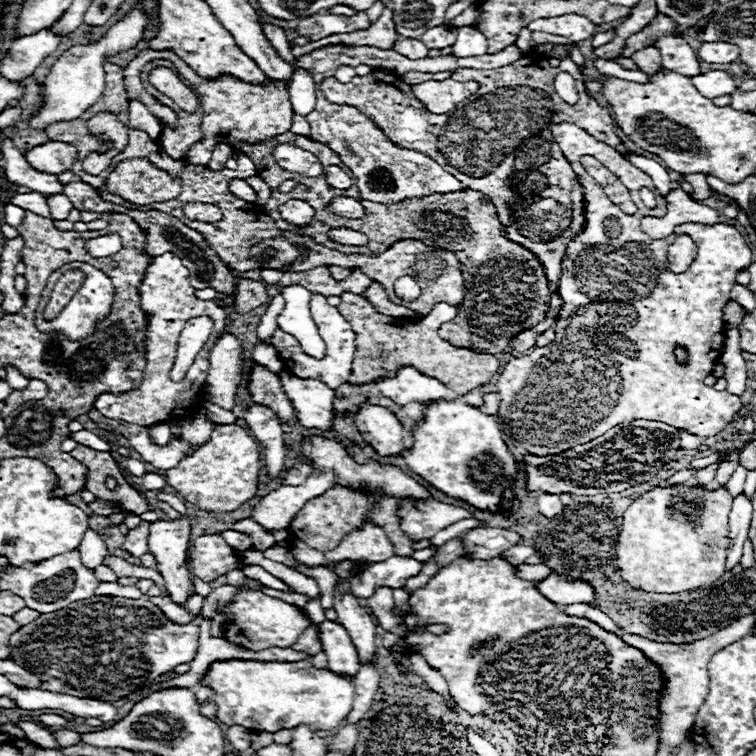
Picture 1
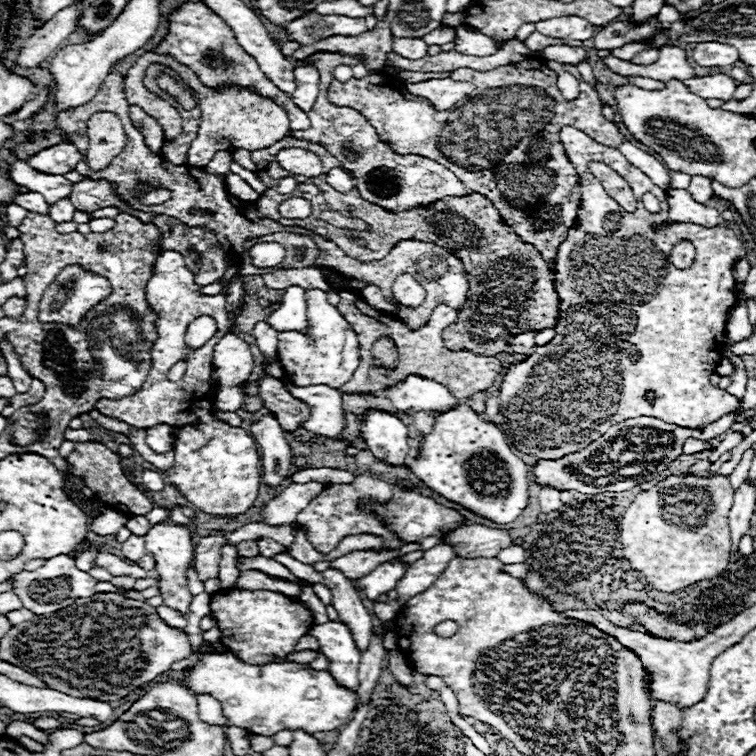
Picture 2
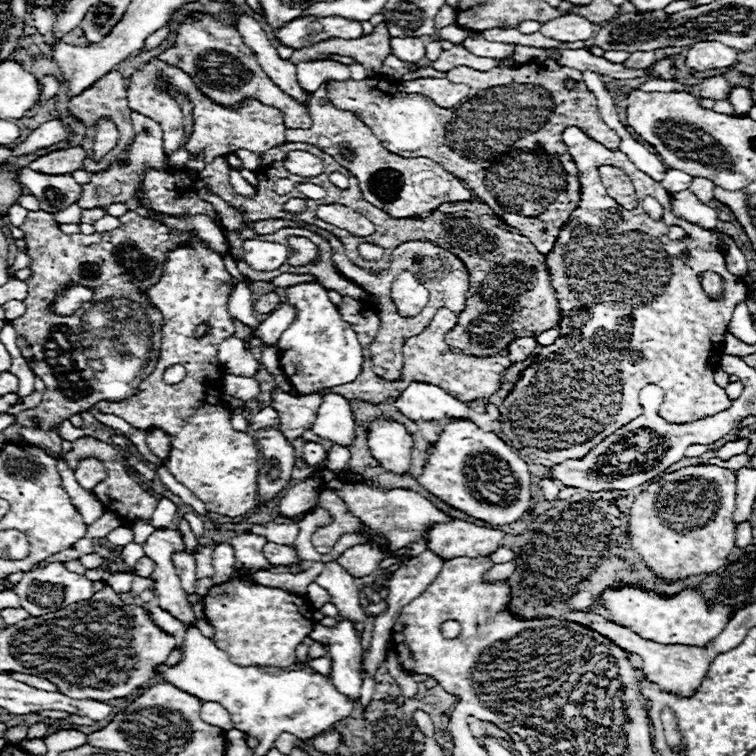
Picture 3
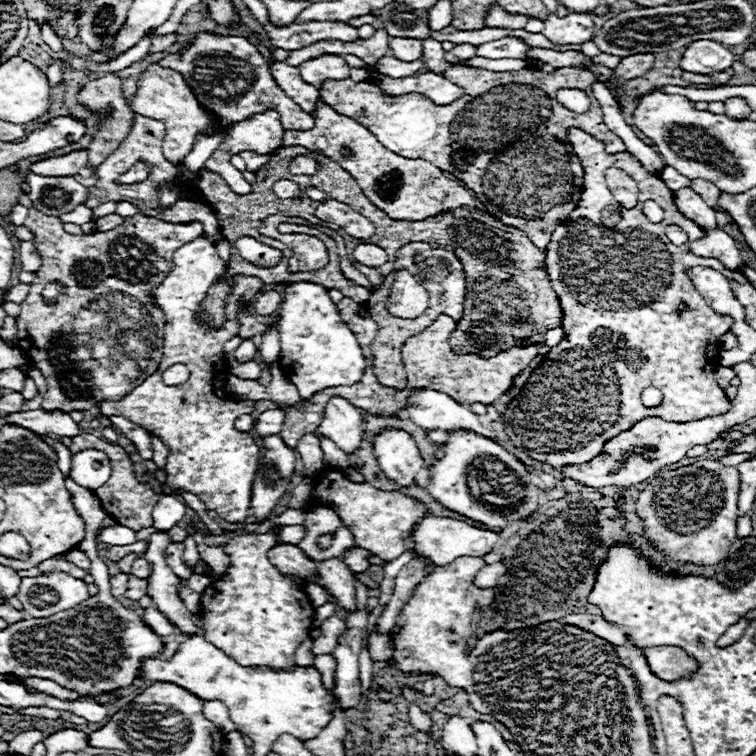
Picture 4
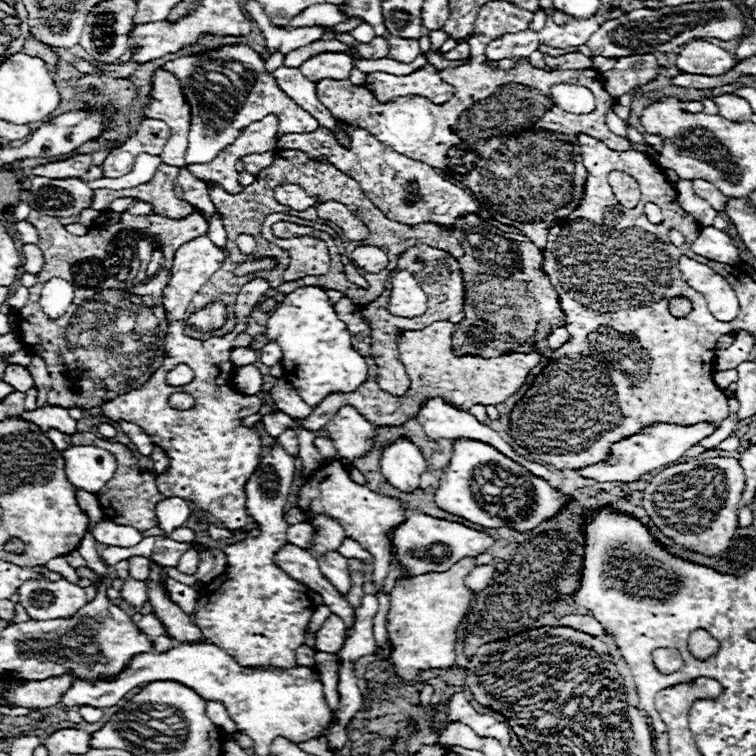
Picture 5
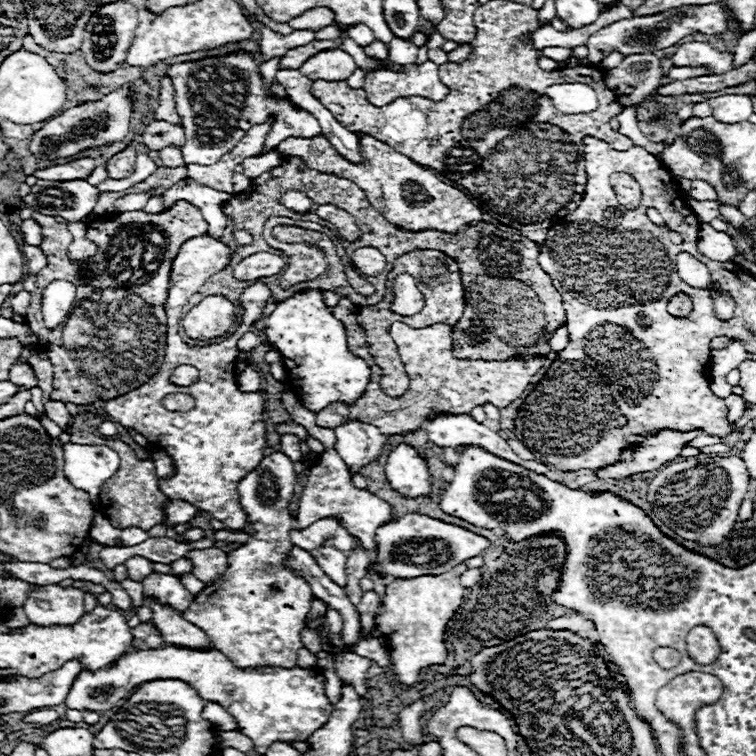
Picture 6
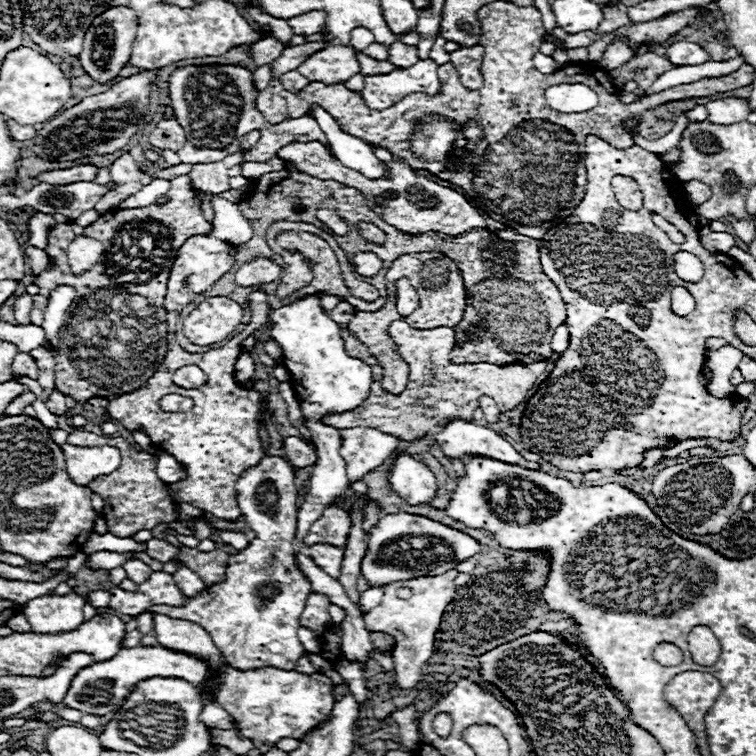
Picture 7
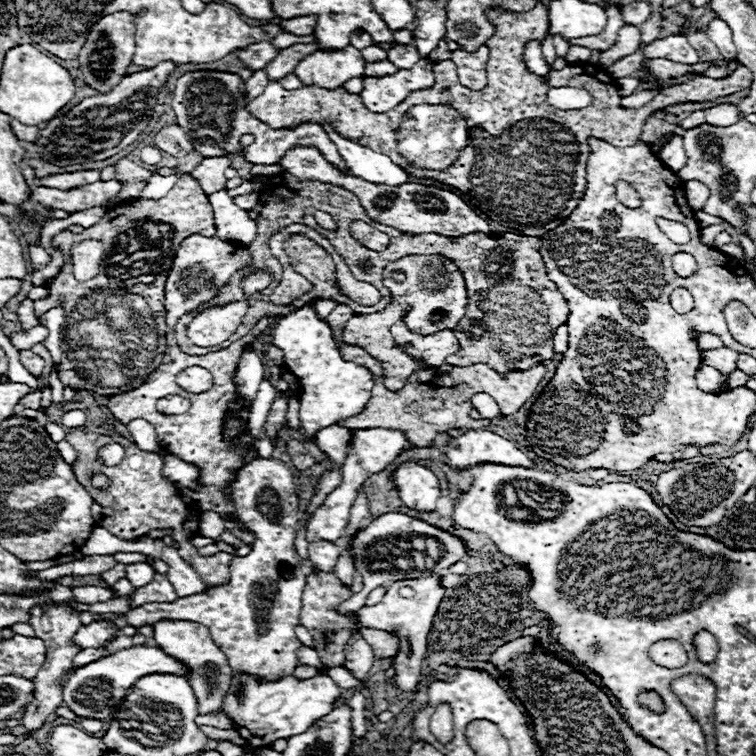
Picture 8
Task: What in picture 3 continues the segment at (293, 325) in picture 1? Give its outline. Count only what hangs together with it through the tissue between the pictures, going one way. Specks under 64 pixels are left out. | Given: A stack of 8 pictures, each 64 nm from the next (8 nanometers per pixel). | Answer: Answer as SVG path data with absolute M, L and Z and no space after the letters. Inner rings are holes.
M282 302L274 312L268 314L268 318L262 322L260 326L260 336L266 342L276 342L280 338L280 334L296 320L296 310L292 304Z

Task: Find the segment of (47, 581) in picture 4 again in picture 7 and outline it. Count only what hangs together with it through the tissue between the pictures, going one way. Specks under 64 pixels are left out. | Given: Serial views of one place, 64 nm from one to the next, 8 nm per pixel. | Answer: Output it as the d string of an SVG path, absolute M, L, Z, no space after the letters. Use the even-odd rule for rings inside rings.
M74 590L70 594L58 596L54 592L32 598L24 606L24 614L34 632L58 632L58 630L74 630L82 624L82 606L84 598Z

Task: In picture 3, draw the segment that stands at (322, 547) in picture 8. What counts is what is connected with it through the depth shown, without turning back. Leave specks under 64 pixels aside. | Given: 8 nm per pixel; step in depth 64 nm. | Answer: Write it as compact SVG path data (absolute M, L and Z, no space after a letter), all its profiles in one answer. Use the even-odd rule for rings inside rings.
M326 562L324 570L316 576L314 582L330 592L332 604L338 608L340 616L354 622L358 638L362 640L364 624L366 624L368 614L364 612L364 608L360 604L358 588L354 584L354 578L338 562Z

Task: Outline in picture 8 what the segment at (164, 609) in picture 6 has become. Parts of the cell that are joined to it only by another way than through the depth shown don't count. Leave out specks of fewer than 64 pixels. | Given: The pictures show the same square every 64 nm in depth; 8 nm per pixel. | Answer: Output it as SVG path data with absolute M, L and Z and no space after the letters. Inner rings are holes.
M158 620L154 624L154 642L158 648L162 648L166 654L186 662L190 666L192 678L190 684L198 696L198 710L200 714L208 714L212 710L220 710L220 704L226 696L226 690L230 688L232 668L228 666L228 660L224 652L214 644L210 632L196 622L184 622L184 620Z

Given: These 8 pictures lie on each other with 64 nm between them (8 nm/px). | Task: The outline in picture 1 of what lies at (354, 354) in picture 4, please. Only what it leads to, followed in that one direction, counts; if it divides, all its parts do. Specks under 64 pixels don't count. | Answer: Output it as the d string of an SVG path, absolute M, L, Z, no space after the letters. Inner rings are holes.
M314 294L312 298L312 306L310 311L316 326L322 330L322 338L326 342L326 358L324 360L306 360L304 358L304 352L298 344L298 340L286 332L282 332L280 328L274 332L272 336L272 344L276 346L276 350L280 352L280 360L284 362L286 368L290 368L290 372L294 372L294 376L302 376L302 378L314 378L314 380L322 380L326 386L330 388L338 388L342 386L344 382L348 382L348 376L352 374L352 360L354 360L354 352L356 352L356 346L354 346L354 340L356 340L356 334L352 332L350 328L350 322L338 312L336 306L330 306L326 302L326 296L322 294Z

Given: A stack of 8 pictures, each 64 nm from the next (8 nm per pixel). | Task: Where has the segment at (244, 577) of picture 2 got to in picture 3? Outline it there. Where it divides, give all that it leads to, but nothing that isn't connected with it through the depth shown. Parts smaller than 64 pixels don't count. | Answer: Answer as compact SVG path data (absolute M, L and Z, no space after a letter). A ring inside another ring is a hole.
M312 562L304 574L290 574L290 572L268 572L268 570L258 570L252 572L252 580L260 586L274 586L274 588L284 588L290 594L306 594L306 586L310 584L310 578L314 578L320 570L324 568L322 562Z

